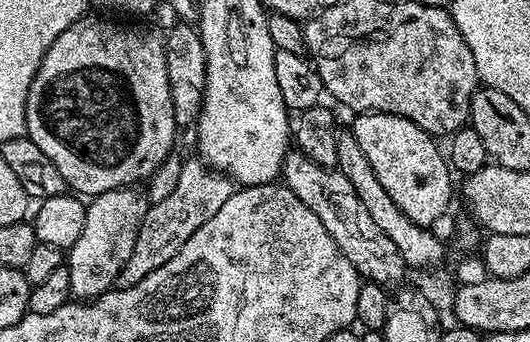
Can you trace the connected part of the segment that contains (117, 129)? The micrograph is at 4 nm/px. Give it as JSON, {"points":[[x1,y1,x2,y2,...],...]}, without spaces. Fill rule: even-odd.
{"points":[[82,17,56,36,28,88,26,101,26,134,56,164,67,187,82,196,130,188,141,178,149,179,175,149,176,133,164,60,165,37,90,17]]}

